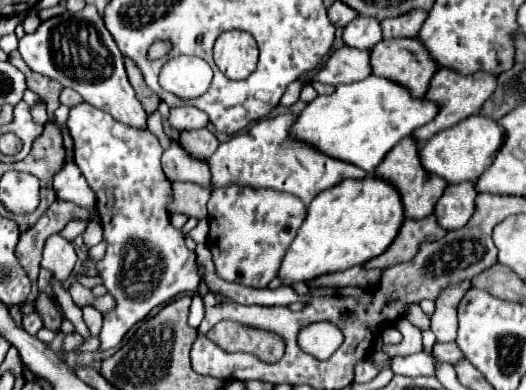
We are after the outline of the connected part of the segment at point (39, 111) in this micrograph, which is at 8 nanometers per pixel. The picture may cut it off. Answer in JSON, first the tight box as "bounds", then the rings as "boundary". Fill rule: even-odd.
{"bounds":[31,101,49,125],"boundary":[[[43,101],[38,102],[32,110],[31,114],[33,117],[33,120],[40,125],[45,125],[49,122],[48,114],[46,111],[46,104]]]}

